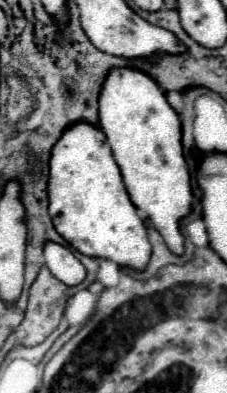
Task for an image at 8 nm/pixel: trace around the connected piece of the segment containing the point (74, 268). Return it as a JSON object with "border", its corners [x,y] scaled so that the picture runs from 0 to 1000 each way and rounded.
{"border":[[[211,616],[194,626],[194,667],[220,692],[291,728],[344,728],[379,707],[379,682],[326,651],[326,641],[247,616]]]}

